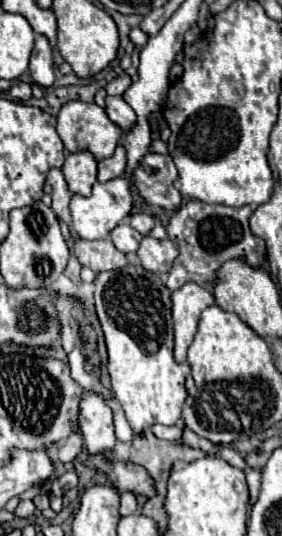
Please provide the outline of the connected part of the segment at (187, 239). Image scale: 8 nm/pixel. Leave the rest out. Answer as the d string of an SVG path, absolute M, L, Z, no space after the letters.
M191 199L187 205L175 211L167 225L169 239L179 243L179 257L173 263L167 279L167 287L171 291L179 289L185 281L193 281L199 285L213 287L217 269L235 257L243 257L247 263L261 267L265 261L265 241L255 237L249 231L249 215L253 209L249 205L243 207L227 207L227 205L209 205L197 199Z

